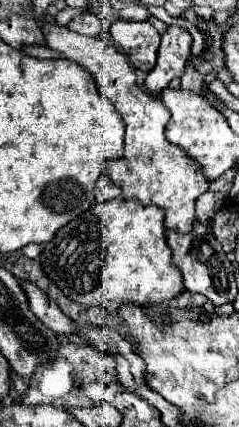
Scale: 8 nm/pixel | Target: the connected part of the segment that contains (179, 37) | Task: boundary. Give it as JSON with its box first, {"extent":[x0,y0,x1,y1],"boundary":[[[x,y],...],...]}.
{"extent":[144,25,192,95],"boundary":[[[172,25],[162,35],[156,67],[144,79],[148,91],[160,95],[160,91],[166,89],[172,79],[184,75],[184,67],[190,57],[190,45],[192,45],[192,35],[178,25]]]}

